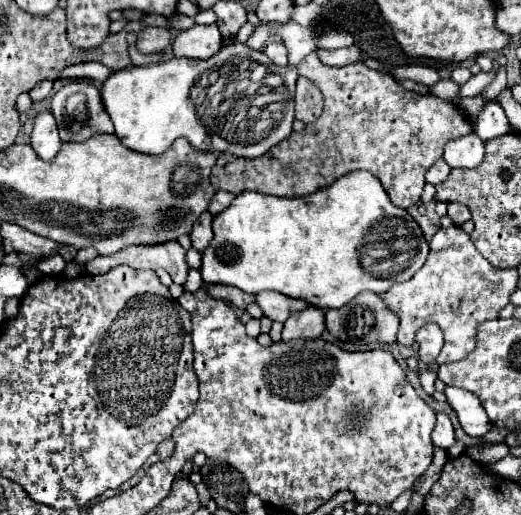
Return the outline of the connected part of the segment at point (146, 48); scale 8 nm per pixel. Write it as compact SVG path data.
M148 26L144 32L138 34L138 42L136 48L142 54L154 54L154 52L164 52L170 46L172 34L168 28L154 28Z

